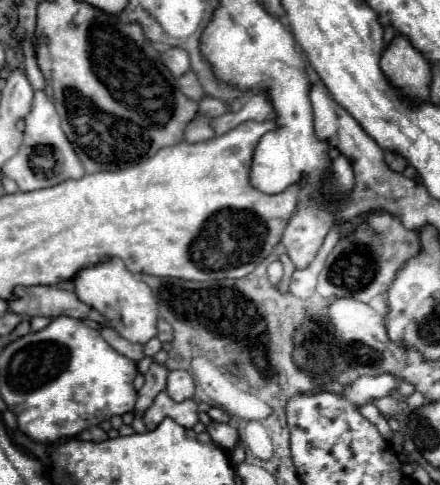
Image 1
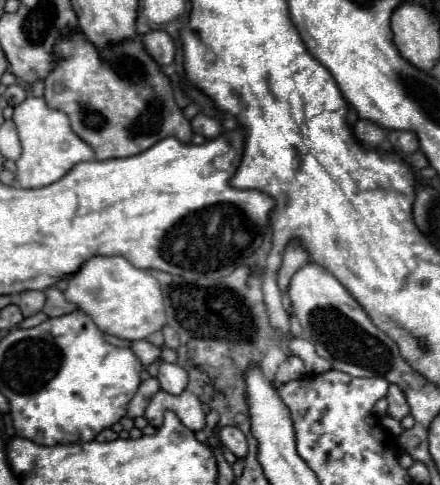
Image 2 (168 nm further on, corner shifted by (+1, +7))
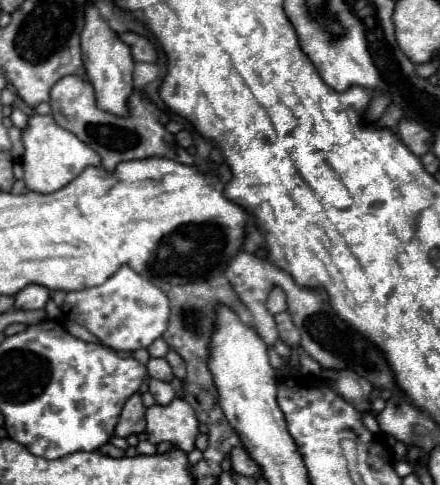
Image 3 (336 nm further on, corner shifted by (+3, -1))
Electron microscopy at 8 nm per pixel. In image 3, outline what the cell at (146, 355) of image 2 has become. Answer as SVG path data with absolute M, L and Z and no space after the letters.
M149 358L147 362L147 374L151 378L157 378L157 380L171 380L173 378L173 372L171 372L171 366L165 358Z

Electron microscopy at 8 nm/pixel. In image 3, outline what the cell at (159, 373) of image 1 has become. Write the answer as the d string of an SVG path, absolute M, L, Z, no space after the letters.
M137 392L135 396L131 396L131 400L127 400L127 404L123 406L119 424L115 428L117 436L127 438L129 434L141 434L145 430L145 406L141 400L141 394Z

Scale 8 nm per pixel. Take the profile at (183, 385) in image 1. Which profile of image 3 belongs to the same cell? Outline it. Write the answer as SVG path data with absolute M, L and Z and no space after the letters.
M151 380L149 382L149 392L155 396L155 400L159 402L159 404L169 404L175 396L177 396L177 392L175 392L175 388L169 384L169 382L163 382L163 380Z

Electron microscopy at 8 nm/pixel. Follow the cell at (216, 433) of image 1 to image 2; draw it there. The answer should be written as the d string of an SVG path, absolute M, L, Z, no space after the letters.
M225 426L219 434L221 438L221 444L231 450L237 458L245 458L247 456L247 440L245 440L245 434L235 428L235 426Z

